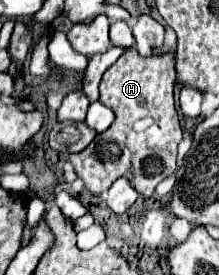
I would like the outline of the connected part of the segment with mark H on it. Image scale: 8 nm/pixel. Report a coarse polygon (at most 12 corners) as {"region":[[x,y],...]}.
{"region":[[128,49],[100,101],[116,121],[70,161],[100,195],[176,171],[174,55]]}

